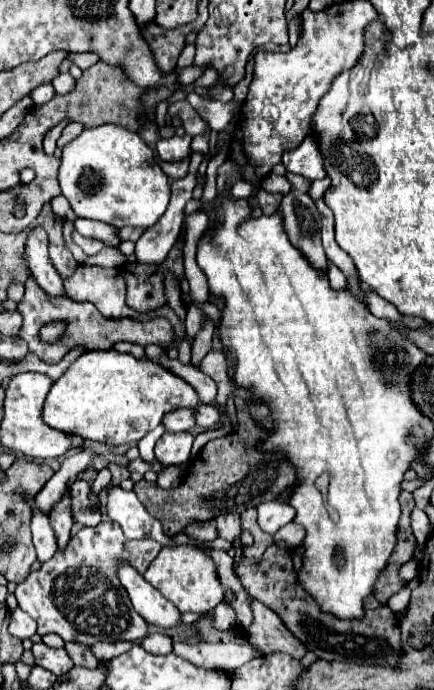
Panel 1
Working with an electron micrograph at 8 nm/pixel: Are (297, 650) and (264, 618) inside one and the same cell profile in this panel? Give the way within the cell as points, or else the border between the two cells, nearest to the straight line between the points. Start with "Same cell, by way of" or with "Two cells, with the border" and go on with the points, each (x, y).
Same cell, by way of (277, 638)

